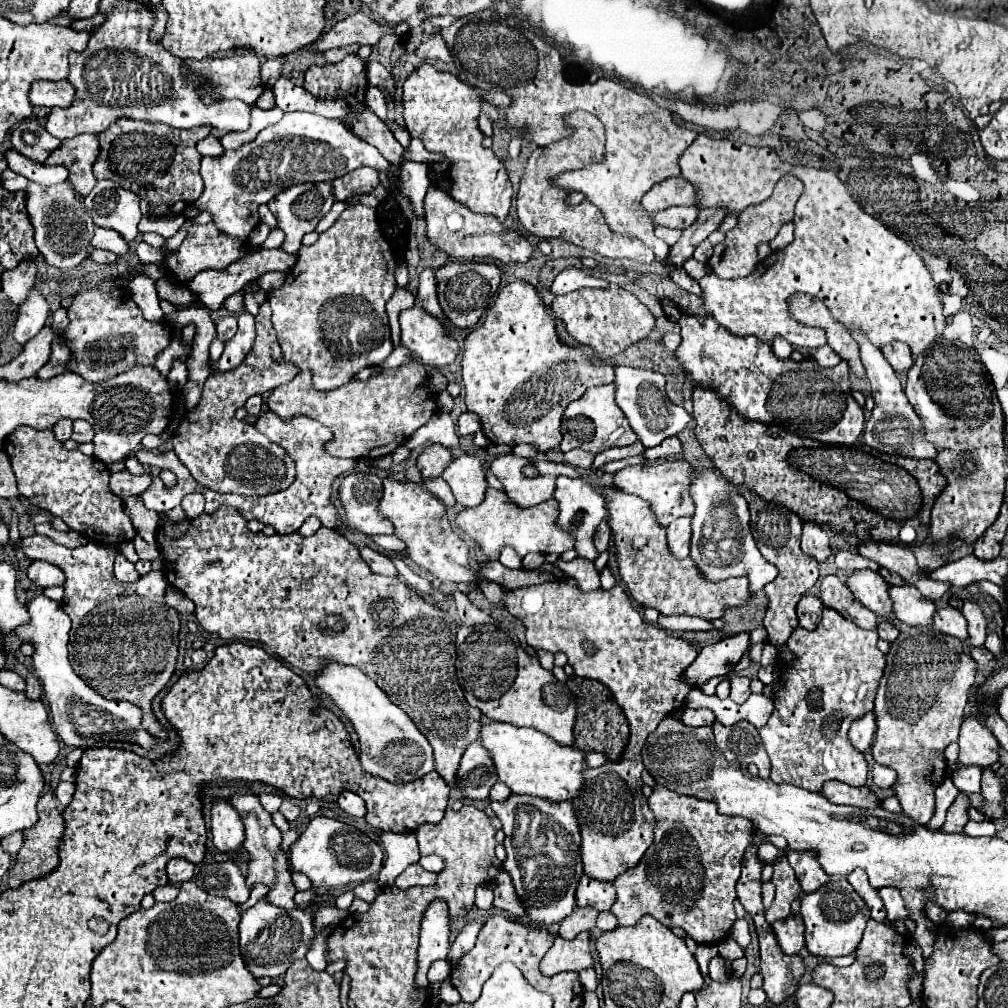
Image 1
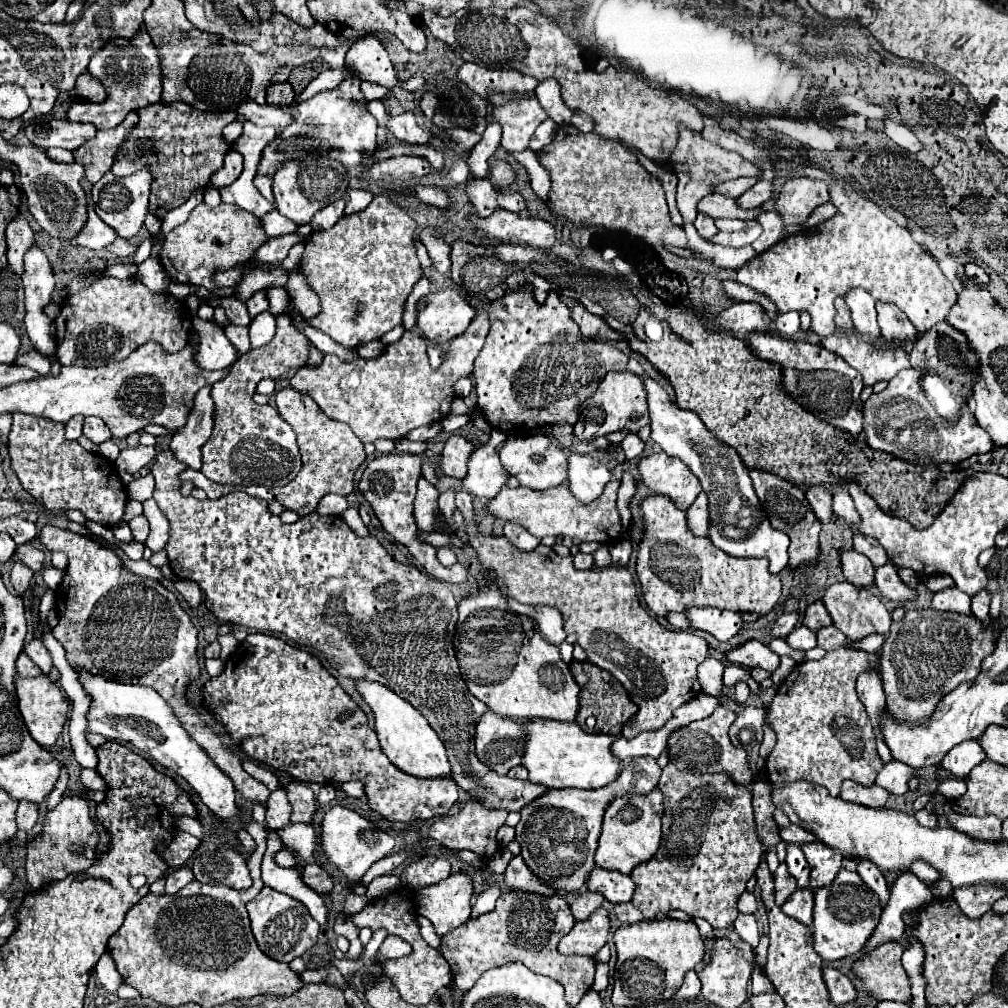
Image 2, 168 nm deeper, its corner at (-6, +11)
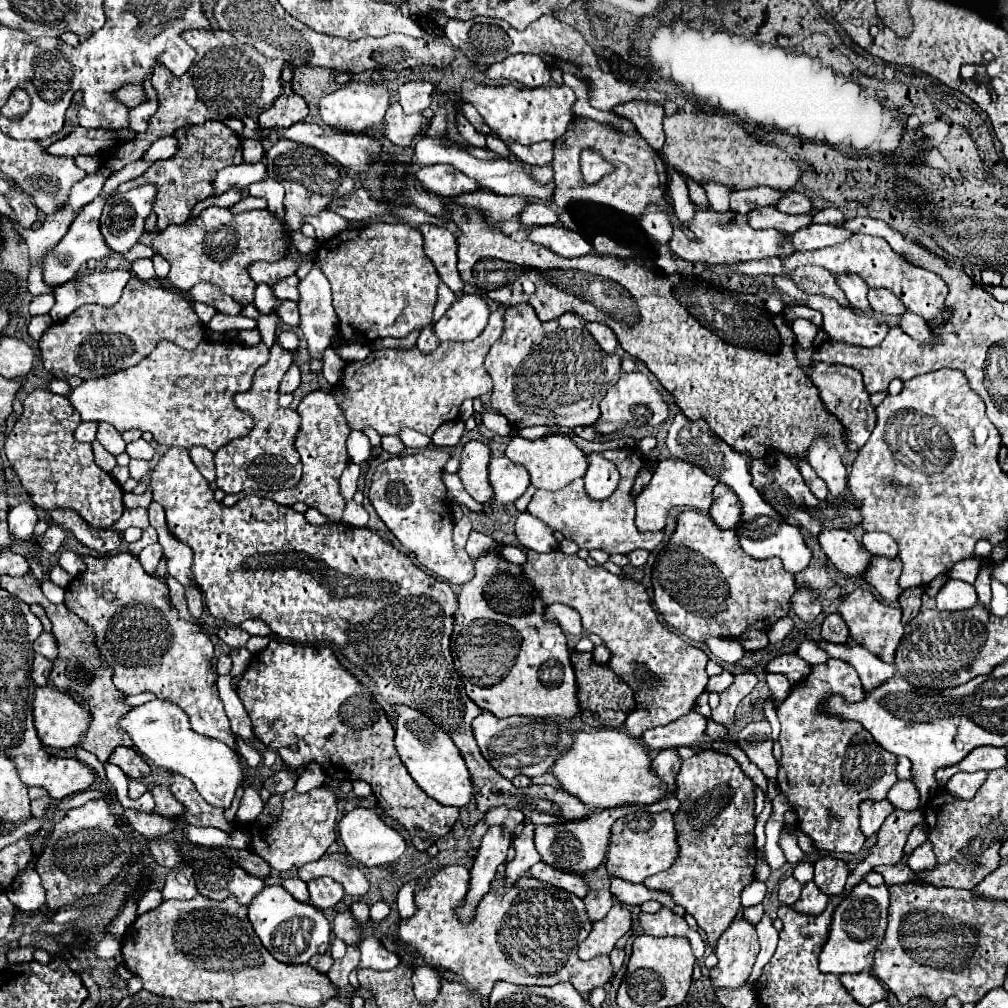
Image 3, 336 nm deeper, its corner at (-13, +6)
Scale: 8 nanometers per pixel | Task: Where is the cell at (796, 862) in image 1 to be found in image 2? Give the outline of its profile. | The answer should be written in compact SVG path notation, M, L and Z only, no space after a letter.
M820 841L802 845L802 851L810 865L810 887L820 889L830 885L842 867L842 855Z

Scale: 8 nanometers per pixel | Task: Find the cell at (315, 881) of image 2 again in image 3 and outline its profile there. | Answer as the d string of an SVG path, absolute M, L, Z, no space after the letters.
M315 878L315 880L307 882L307 886L309 886L309 894L311 894L311 904L319 910L327 910L327 908L335 906L345 894L341 884L337 884L331 878Z

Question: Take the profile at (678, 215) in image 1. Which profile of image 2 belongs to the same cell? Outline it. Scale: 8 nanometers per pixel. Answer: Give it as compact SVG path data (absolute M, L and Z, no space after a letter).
M712 193L706 199L702 199L702 203L698 203L698 211L710 215L712 219L718 217L730 217L730 219L742 219L742 221L750 221L750 219L758 219L758 215L764 211L762 207L756 209L742 209L734 199L724 197L720 193Z

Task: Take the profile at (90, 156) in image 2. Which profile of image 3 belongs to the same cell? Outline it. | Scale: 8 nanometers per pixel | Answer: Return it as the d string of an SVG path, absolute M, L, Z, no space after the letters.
M185 30L183 40L195 48L197 56L185 76L173 76L165 72L161 64L155 64L151 84L159 92L159 110L149 120L145 132L137 132L133 140L121 142L121 158L111 158L101 168L113 168L113 172L123 166L137 162L143 152L159 138L173 134L181 126L203 124L207 120L229 120L251 116L257 118L265 108L269 108L281 94L281 72L283 66L293 68L285 60L271 60L259 54L253 46L241 44L233 34L225 30Z

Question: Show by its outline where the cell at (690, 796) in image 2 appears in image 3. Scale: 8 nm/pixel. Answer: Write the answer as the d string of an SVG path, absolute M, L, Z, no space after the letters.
M699 752L683 760L675 784L681 800L673 818L679 856L673 868L649 876L643 884L649 890L667 892L697 920L699 928L707 932L709 944L715 946L741 908L741 890L755 880L755 790L737 760L717 752Z

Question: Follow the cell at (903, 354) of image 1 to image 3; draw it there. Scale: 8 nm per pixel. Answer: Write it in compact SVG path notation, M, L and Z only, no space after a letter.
M869 290L867 294L869 302L871 302L871 308L877 312L877 314L883 314L883 316L903 316L907 312L907 308L903 306L903 302L889 290Z

